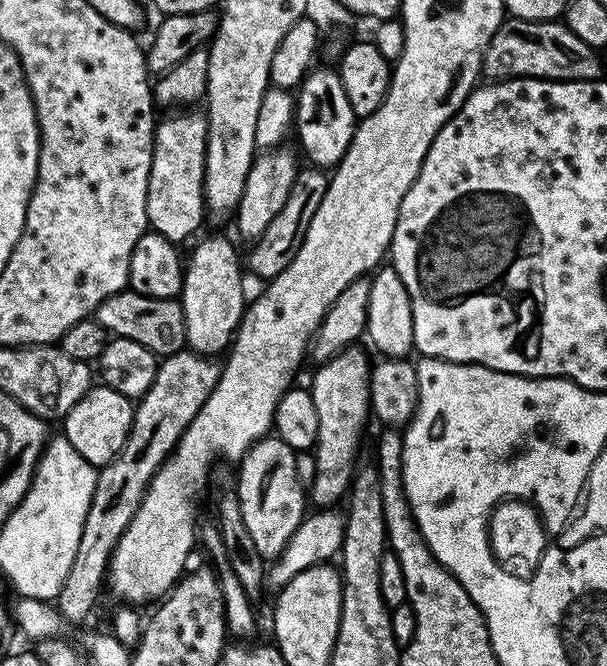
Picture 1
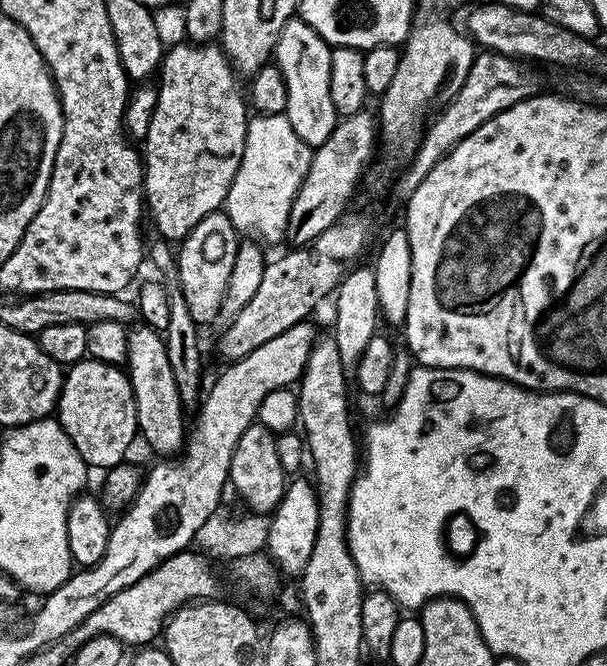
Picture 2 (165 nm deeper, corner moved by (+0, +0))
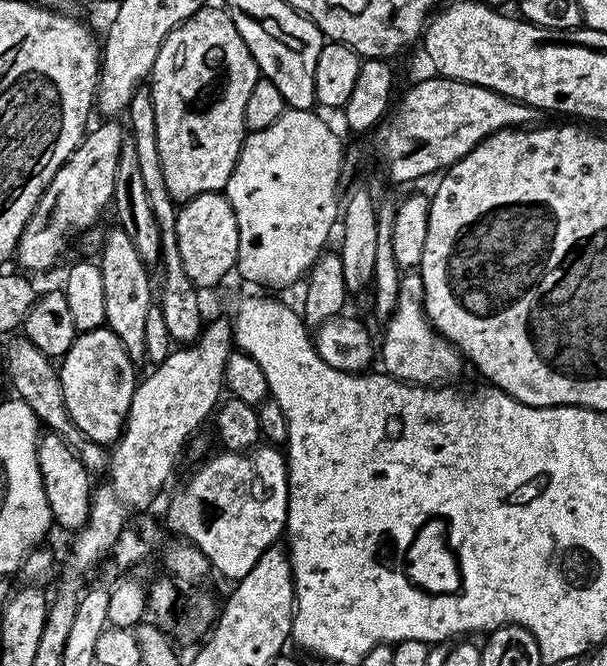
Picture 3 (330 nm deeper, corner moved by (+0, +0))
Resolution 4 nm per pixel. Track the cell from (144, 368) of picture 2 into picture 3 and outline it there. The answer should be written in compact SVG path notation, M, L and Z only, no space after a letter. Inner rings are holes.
M115 228L108 234L106 232L100 250L102 254L98 258L98 265L104 282L105 323L122 342L129 359L135 364L141 363L146 358L146 317L154 304L154 288L150 286L148 266L124 229Z

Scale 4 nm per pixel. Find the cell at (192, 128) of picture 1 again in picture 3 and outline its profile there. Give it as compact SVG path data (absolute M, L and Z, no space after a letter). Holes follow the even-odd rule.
M223 7L200 8L162 42L150 73L150 91L154 102L154 126L162 178L166 178L166 190L170 190L173 200L193 200L198 194L224 192L227 189L228 179L244 145L246 101L250 99L250 90L254 90L254 82L261 78L260 67L254 62L246 42L242 42L242 34L238 34L232 17Z

